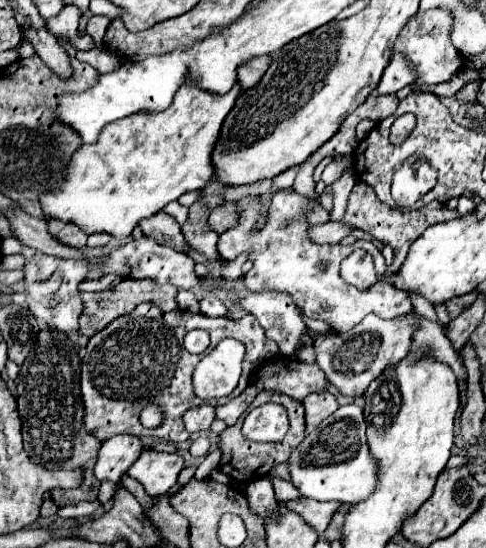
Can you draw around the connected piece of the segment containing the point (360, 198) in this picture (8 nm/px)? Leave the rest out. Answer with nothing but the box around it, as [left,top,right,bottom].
[345,181,457,275]

